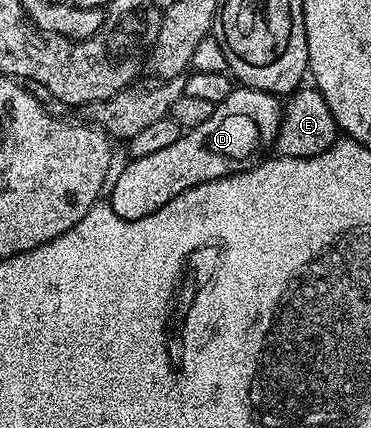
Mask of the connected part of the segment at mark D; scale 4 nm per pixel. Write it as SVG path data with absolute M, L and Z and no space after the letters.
M246 87L232 88L222 103L215 106L215 110L205 123L195 129L188 129L170 147L156 151L154 155L145 155L128 160L128 165L119 173L119 178L112 180L109 185L111 198L109 204L120 221L146 221L156 213L169 199L181 195L181 191L189 191L201 183L209 183L213 179L227 177L230 173L242 173L250 169L264 156L266 149L270 150L275 143L275 136L279 130L281 116L281 101L276 94L266 93L260 89Z

